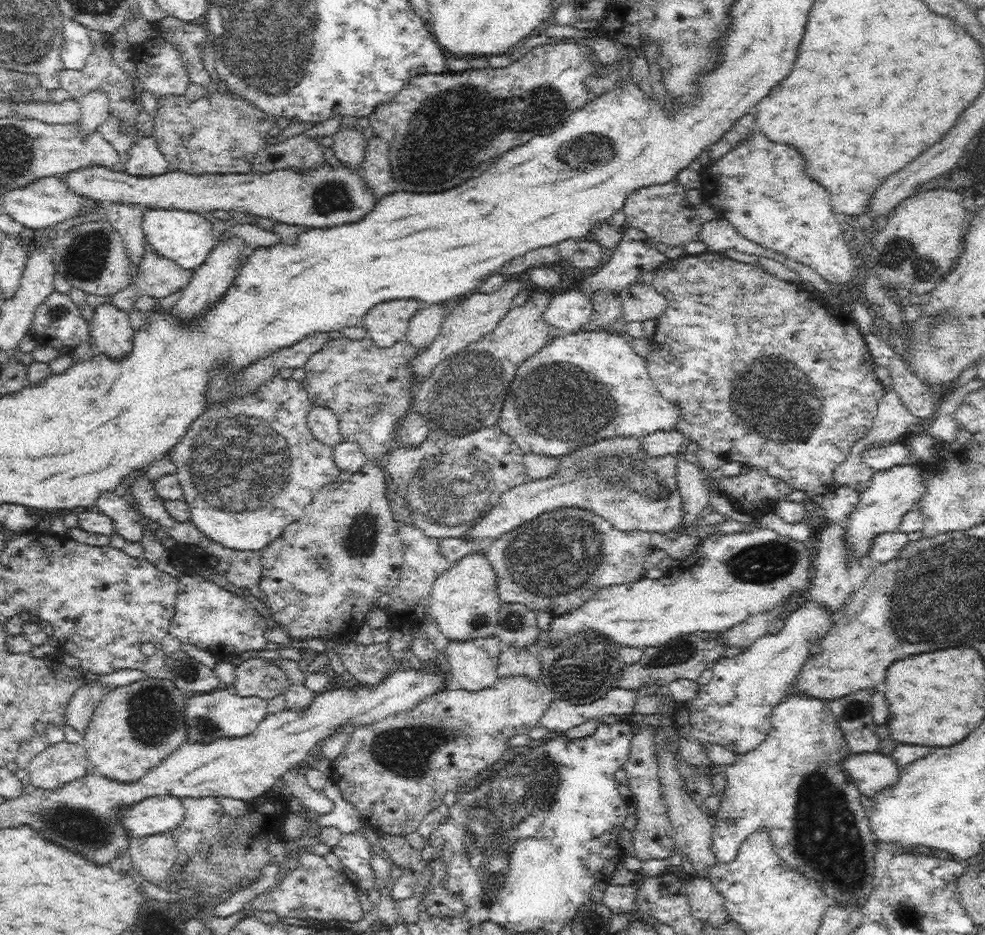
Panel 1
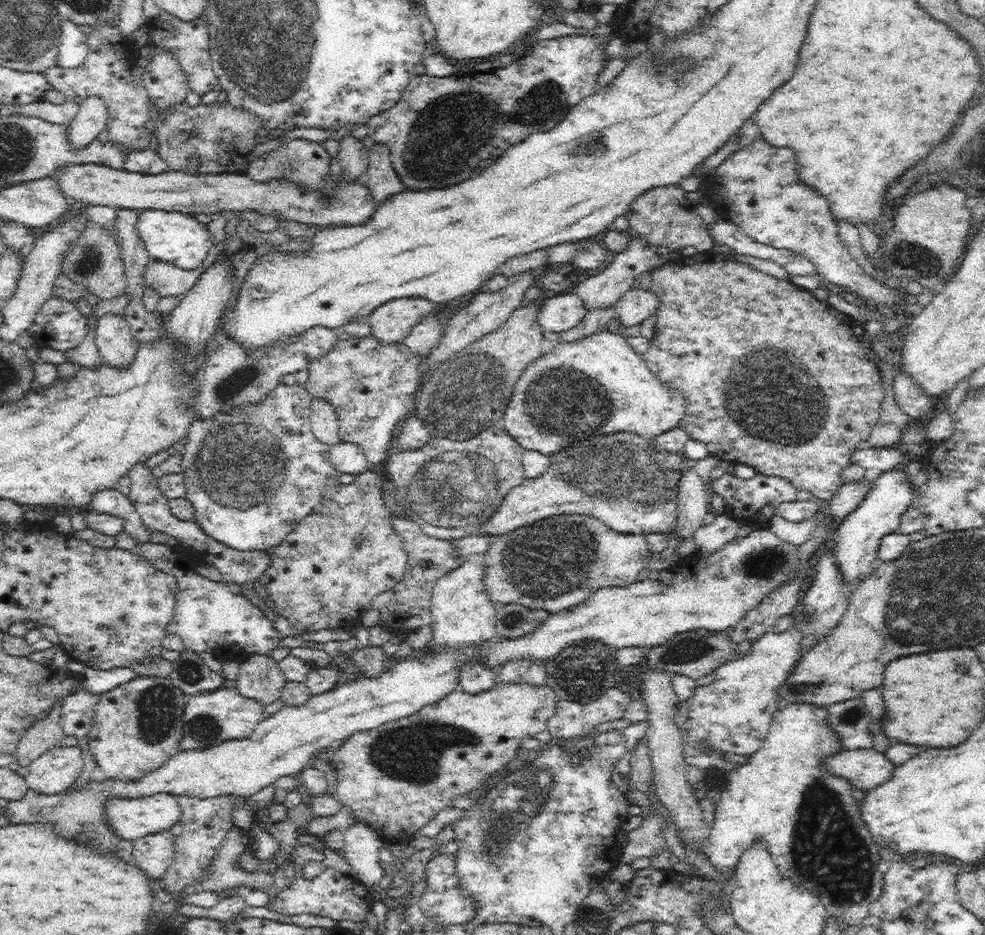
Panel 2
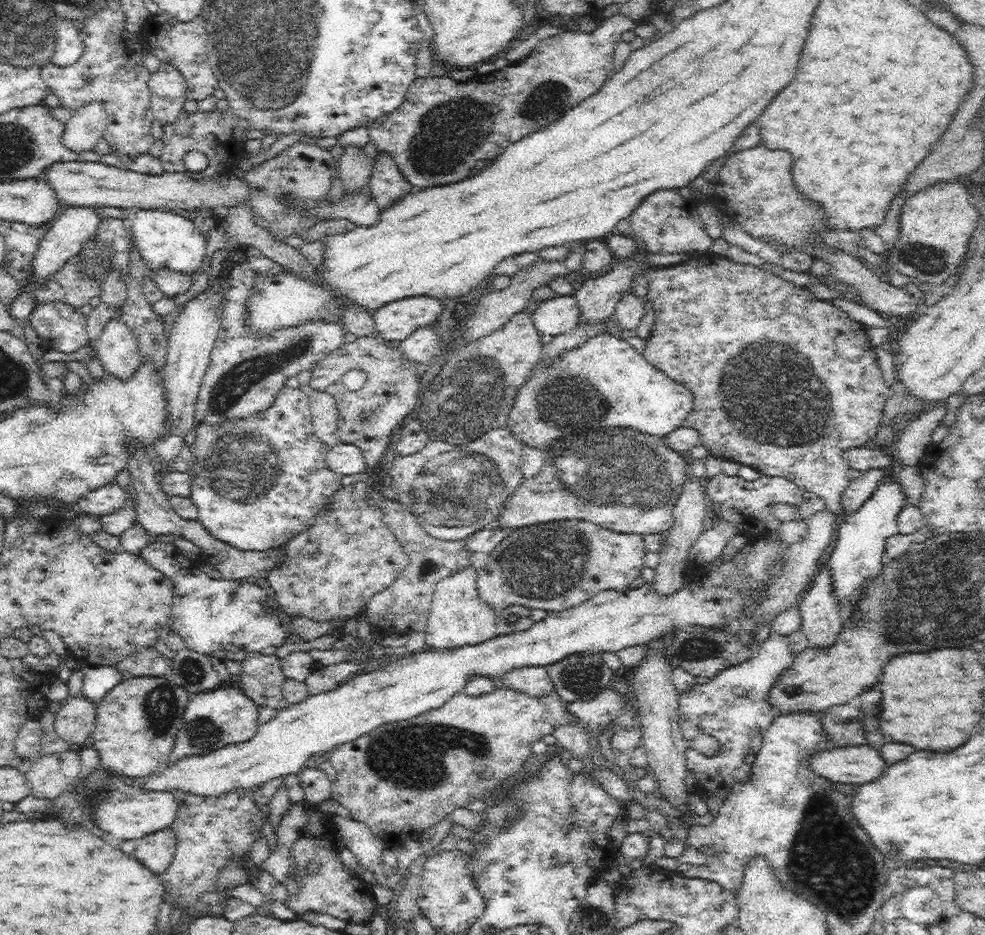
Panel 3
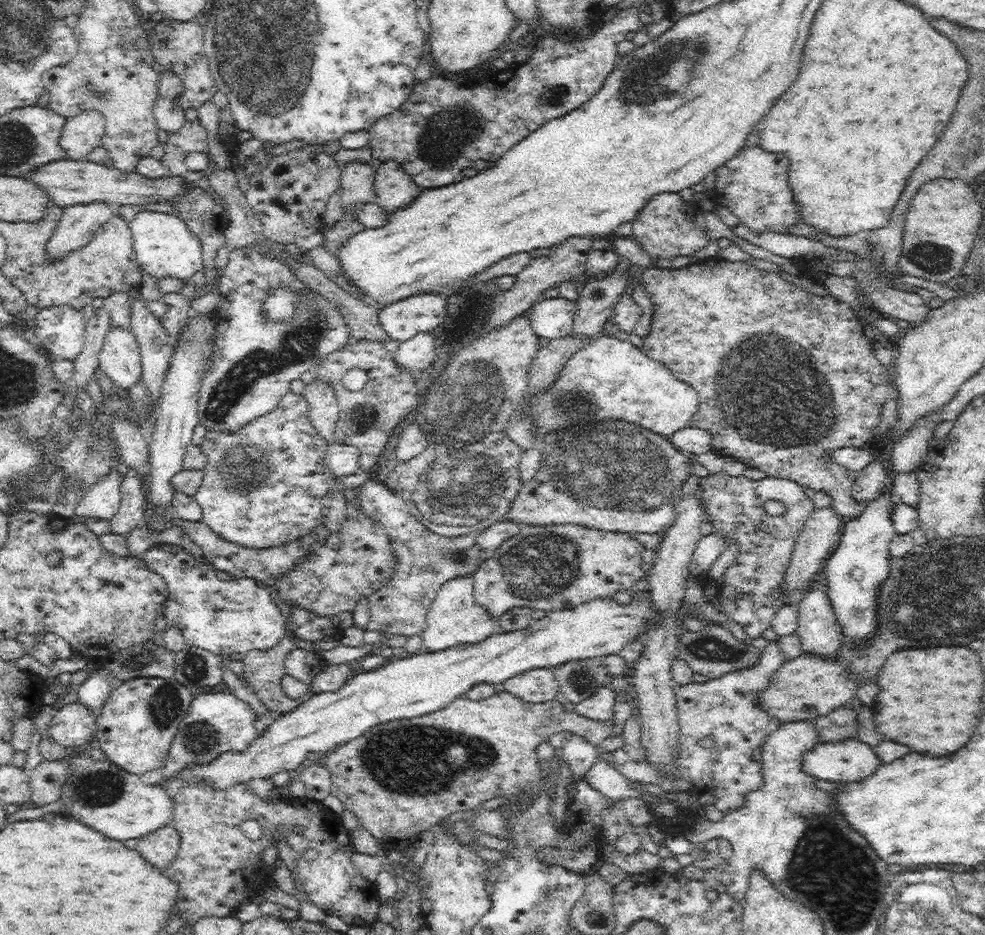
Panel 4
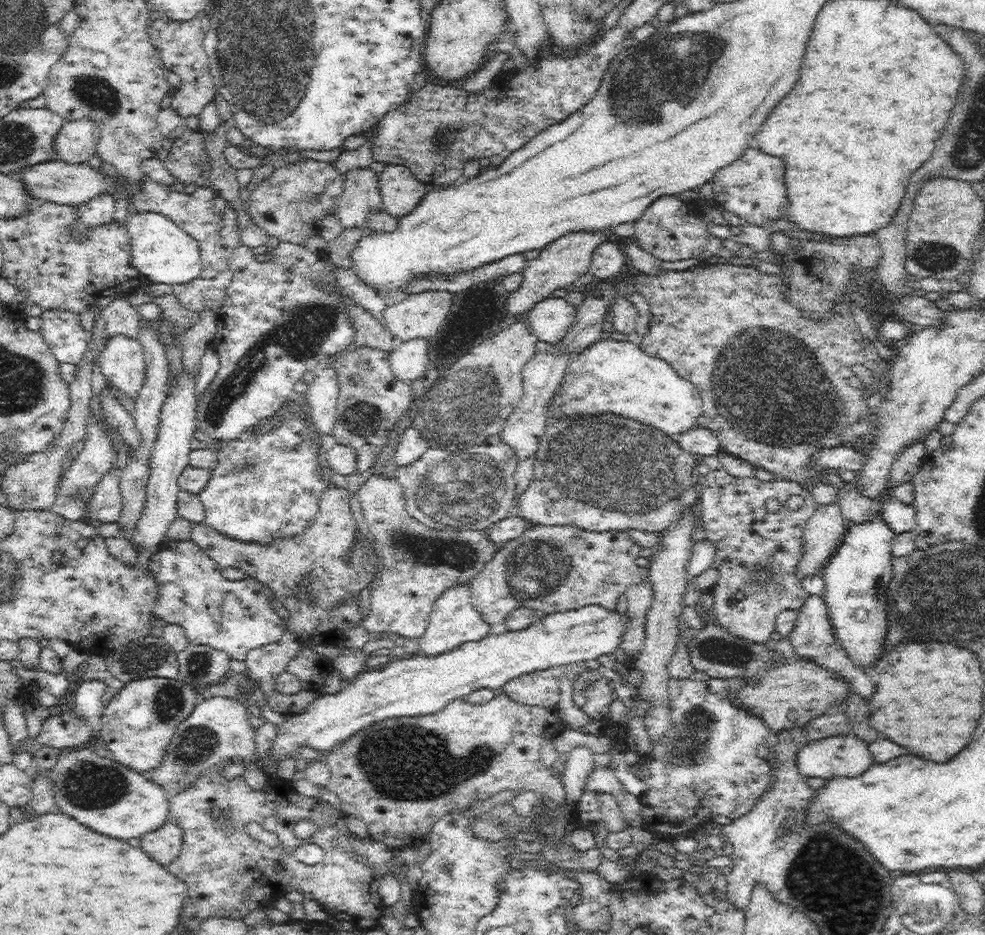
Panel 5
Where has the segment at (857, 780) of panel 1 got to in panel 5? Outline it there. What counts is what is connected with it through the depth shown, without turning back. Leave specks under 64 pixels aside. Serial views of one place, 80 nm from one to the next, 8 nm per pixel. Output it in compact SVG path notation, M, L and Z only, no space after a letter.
M853 734L842 736L842 738L811 742L798 756L798 767L804 776L816 776L826 780L859 777L875 764L876 760L870 751L869 744Z

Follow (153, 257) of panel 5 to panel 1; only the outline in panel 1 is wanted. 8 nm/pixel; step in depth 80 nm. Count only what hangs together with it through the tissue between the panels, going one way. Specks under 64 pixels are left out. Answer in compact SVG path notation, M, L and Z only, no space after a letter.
M155 207L145 213L143 231L156 252L166 256L181 268L194 271L204 263L217 238L212 231L212 222L199 212L180 208Z

